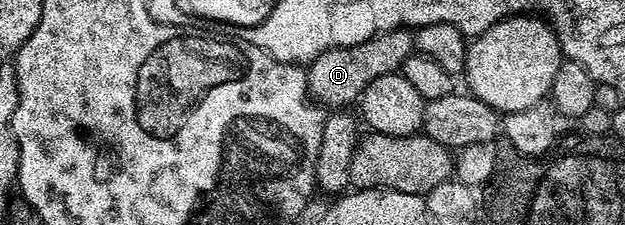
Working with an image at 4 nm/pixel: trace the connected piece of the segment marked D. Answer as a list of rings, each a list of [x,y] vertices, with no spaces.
[[[402,27],[367,39],[358,45],[350,45],[340,49],[328,49],[308,62],[305,78],[309,88],[309,96],[316,104],[328,107],[333,111],[341,111],[360,98],[362,91],[379,75],[387,75],[400,70],[401,64],[415,52],[415,33],[412,28]]]

